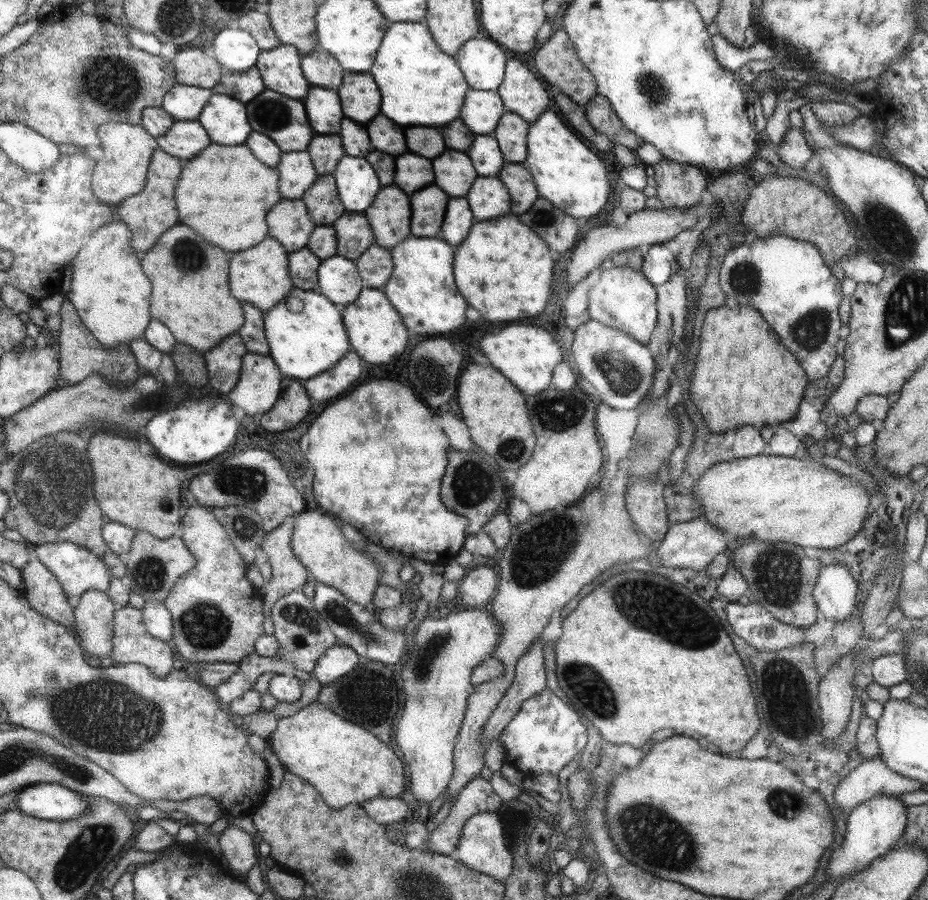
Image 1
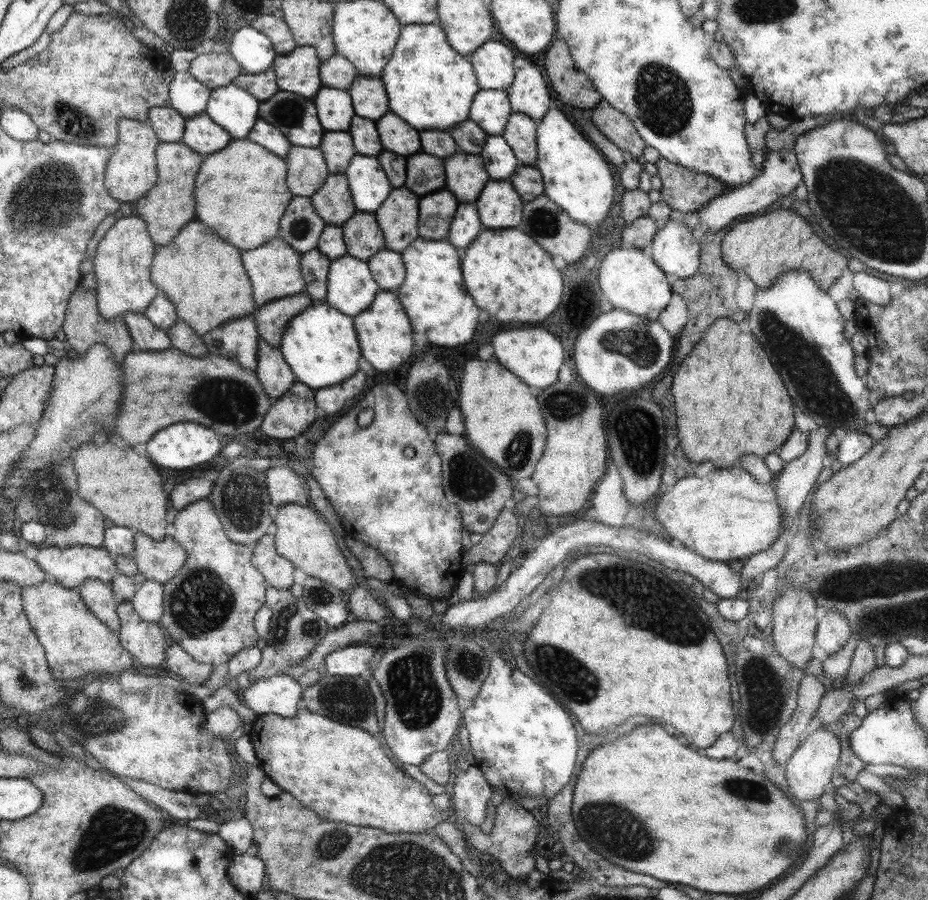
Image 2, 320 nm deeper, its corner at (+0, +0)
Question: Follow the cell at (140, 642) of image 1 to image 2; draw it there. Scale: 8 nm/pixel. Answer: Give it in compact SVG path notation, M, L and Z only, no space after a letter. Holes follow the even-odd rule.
M129 601L118 604L118 614L122 621L119 636L123 649L145 668L161 665L166 659L166 654L163 654L165 638L161 630L155 623L143 622Z

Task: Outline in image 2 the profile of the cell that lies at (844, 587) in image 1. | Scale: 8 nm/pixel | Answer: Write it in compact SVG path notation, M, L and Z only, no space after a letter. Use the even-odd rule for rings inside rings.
M823 611L818 623L818 635L815 636L815 643L825 654L833 655L845 647L852 632L847 625L847 619L835 611Z

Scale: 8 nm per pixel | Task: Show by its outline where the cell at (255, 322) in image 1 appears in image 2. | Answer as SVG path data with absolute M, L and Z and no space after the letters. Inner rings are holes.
M304 291L258 306L252 316L258 328L259 339L278 347L292 316L297 316L298 312L303 312L312 303L315 301Z

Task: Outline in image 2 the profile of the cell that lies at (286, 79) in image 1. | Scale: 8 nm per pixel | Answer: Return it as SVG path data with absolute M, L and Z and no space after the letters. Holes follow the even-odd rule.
M296 46L286 55L277 55L271 70L277 77L279 91L291 92L312 100L323 87L317 50Z

